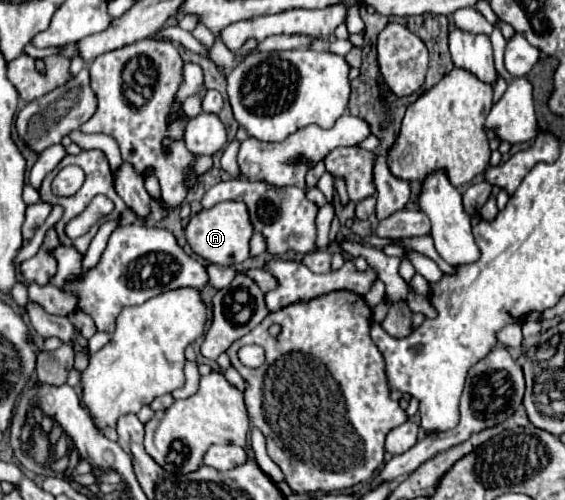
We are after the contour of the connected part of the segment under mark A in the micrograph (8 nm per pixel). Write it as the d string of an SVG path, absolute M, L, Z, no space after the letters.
M223 201L211 209L201 209L197 215L191 215L185 227L185 239L191 249L203 259L221 265L221 267L237 267L249 259L249 239L253 235L253 227L249 223L247 207L235 201Z

